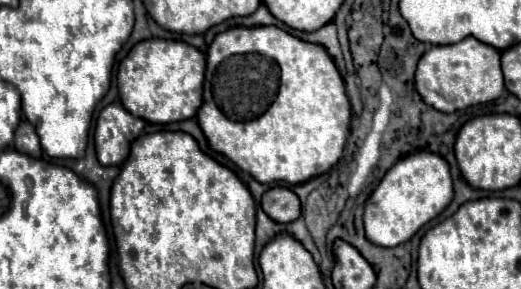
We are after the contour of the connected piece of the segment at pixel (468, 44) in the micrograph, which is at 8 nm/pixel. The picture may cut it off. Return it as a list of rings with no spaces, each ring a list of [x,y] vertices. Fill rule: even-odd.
[[[466,37],[454,45],[434,45],[418,61],[416,89],[428,105],[444,113],[498,99],[504,91],[500,51],[474,37]]]

